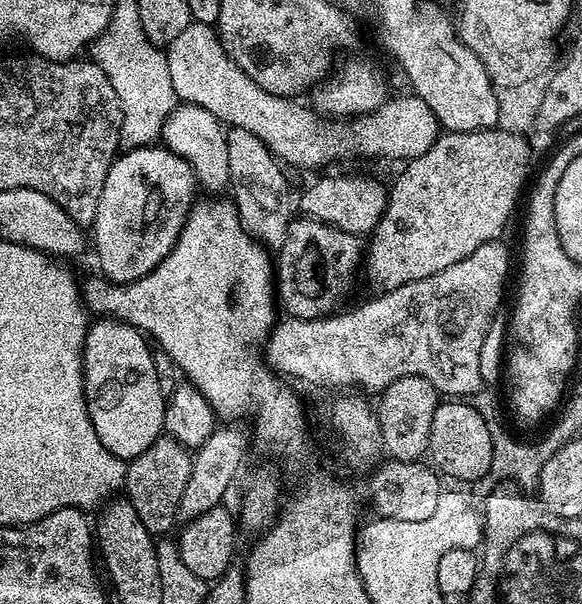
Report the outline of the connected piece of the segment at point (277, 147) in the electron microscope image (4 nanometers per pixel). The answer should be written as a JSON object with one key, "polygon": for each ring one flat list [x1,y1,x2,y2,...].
{"polygon":[[192,22,184,26,183,32,165,49,165,54,168,74,172,78,172,90,176,90,179,101,203,107,230,128,240,128,256,134,256,138,267,144,279,161,287,165,290,163,298,168,322,168,325,164,334,164,337,160,354,160,357,156,367,156,370,160,383,156,386,160,409,162,424,154,424,150,432,147,440,135,440,121,436,114,432,112,428,102,413,94,398,96,395,100,394,97,387,98,375,112,365,112,352,119,327,118,315,112,313,107,306,105,305,108,298,104,302,102,297,99,268,94,268,90,256,86,256,82,252,82,252,78,248,78,248,74,244,74,244,70,236,66,236,62,226,53,218,39,217,31,209,24]]}

